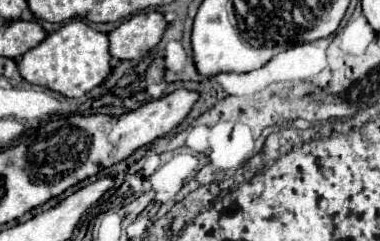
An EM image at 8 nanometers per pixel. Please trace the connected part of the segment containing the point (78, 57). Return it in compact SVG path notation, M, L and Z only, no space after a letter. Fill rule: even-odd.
M71 20L59 30L47 34L47 38L39 46L25 52L19 58L17 66L19 74L29 84L45 86L65 98L81 98L109 76L111 72L109 60L111 56L109 56L107 34L89 28L81 20Z

